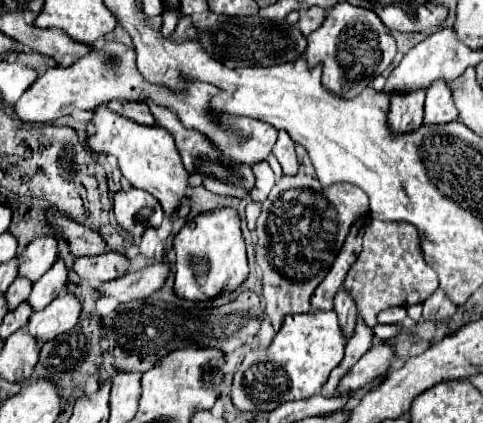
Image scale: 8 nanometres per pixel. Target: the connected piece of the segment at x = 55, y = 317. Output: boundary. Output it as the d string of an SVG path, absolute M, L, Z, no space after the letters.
M62 293L46 309L32 313L26 331L36 337L38 345L52 341L54 337L70 331L80 315L80 301L72 293Z

